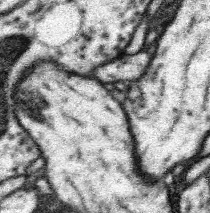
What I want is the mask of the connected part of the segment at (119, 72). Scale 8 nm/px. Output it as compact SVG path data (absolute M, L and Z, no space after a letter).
M140 50L133 55L120 55L117 59L107 62L104 66L94 69L90 77L97 78L104 82L126 82L140 80L150 66L154 52L150 50Z

